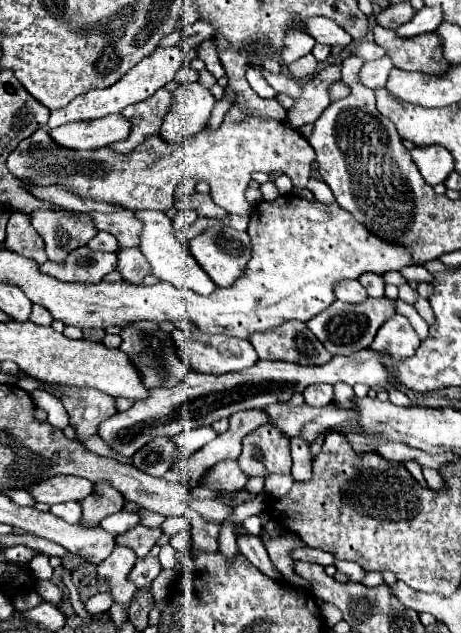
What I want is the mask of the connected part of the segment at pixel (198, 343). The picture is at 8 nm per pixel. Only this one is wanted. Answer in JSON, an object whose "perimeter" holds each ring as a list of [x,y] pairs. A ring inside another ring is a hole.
{"perimeter":[[[175,329],[171,335],[177,343],[177,351],[181,353],[181,357],[195,371],[201,371],[201,373],[219,375],[219,373],[229,373],[229,371],[243,371],[259,361],[253,345],[249,345],[245,339],[235,339],[235,337],[227,337],[227,335],[209,335],[209,333],[203,333],[199,329],[195,329],[193,333]]]}

